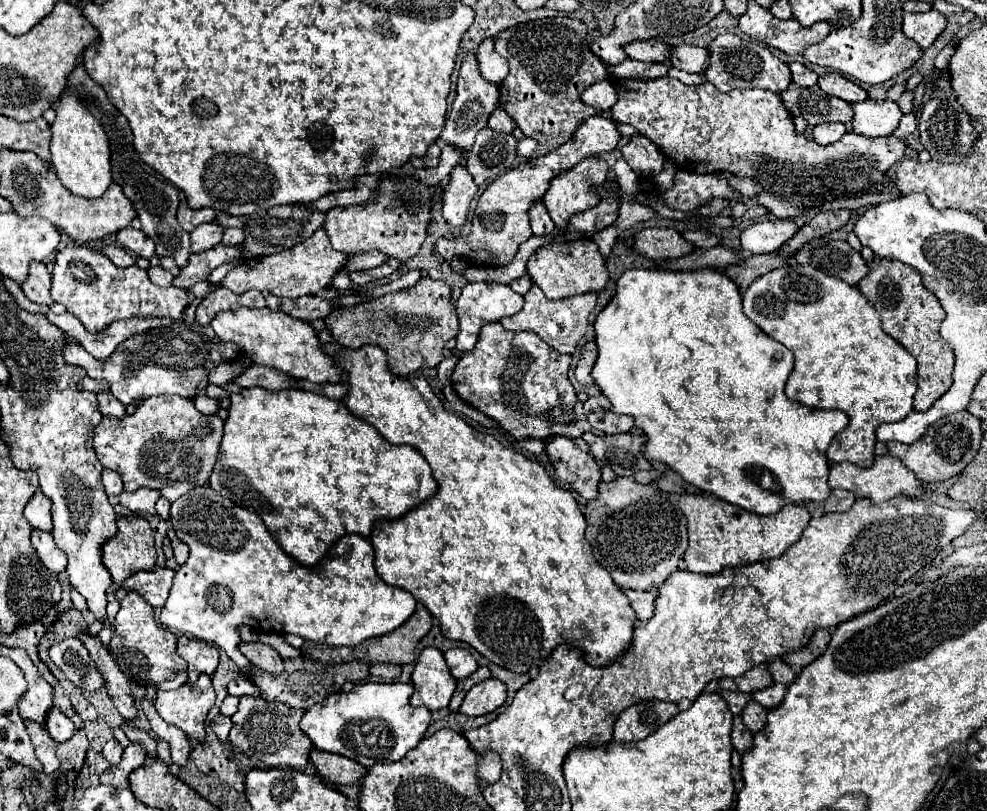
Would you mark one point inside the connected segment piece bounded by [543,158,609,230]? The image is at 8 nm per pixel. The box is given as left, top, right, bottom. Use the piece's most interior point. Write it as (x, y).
(576, 191)

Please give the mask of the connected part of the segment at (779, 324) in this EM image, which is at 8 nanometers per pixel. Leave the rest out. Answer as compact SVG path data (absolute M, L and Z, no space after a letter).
M785 264L757 278L743 294L743 312L751 318L769 338L787 346L795 356L795 368L787 378L785 392L791 400L797 400L809 408L843 410L849 416L845 430L833 436L827 450L827 459L833 464L851 462L863 468L873 466L875 430L885 422L901 422L913 410L913 394L917 390L917 360L893 338L889 338L879 320L879 312L871 302L847 282L827 276L825 272L801 266Z

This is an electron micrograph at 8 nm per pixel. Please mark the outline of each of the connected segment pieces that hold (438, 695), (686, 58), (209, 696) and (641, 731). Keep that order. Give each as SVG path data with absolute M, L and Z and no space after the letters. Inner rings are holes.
M423 648L411 674L411 680L411 706L427 706L429 710L449 706L451 694L455 692L455 678L449 674L441 650Z
M675 46L675 56L671 56L671 66L685 72L705 72L709 66L709 50L699 46Z
M207 674L199 676L193 684L183 684L177 690L159 690L155 708L159 716L183 732L189 738L203 742L205 740L205 718L215 702L215 692L211 678Z
M649 700L649 702L635 704L619 714L619 718L615 722L613 740L615 742L643 740L651 732L655 732L663 724L667 724L677 712L679 712L679 708L673 702Z

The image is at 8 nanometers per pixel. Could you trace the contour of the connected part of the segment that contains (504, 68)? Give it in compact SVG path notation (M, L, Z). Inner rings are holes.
M483 40L483 44L477 48L477 62L479 62L479 74L487 82L501 84L509 74L509 64L503 56L495 52L493 40Z

